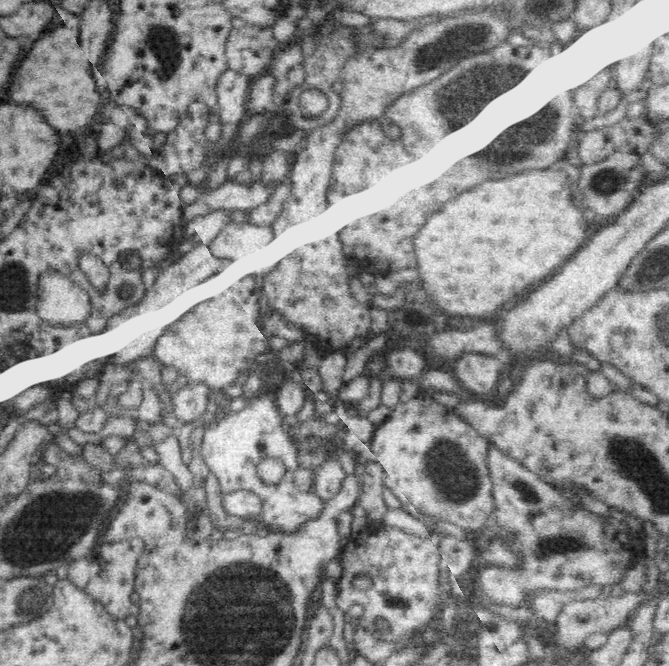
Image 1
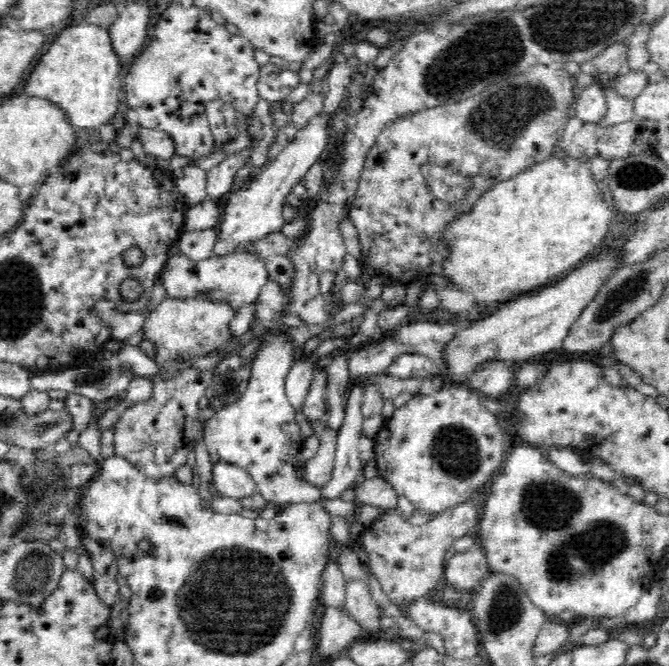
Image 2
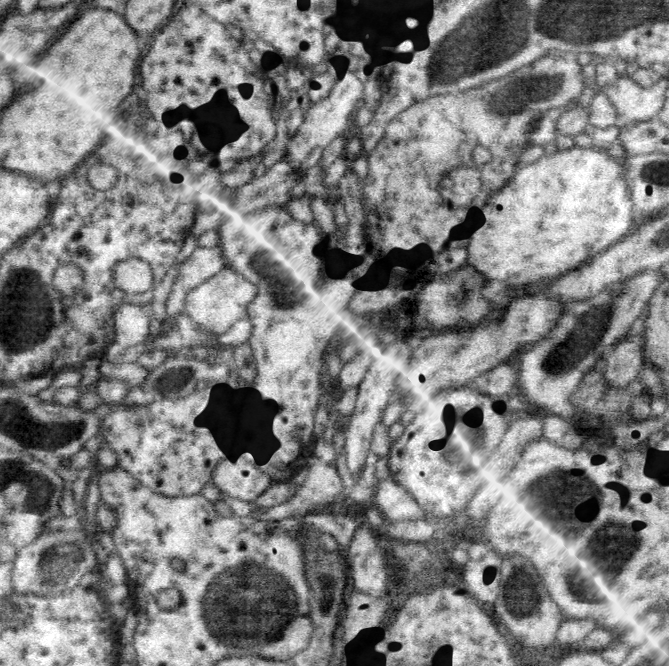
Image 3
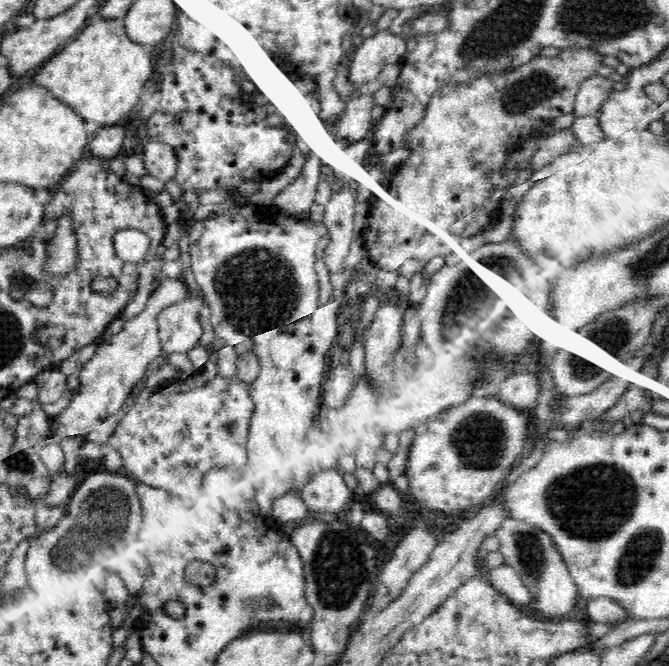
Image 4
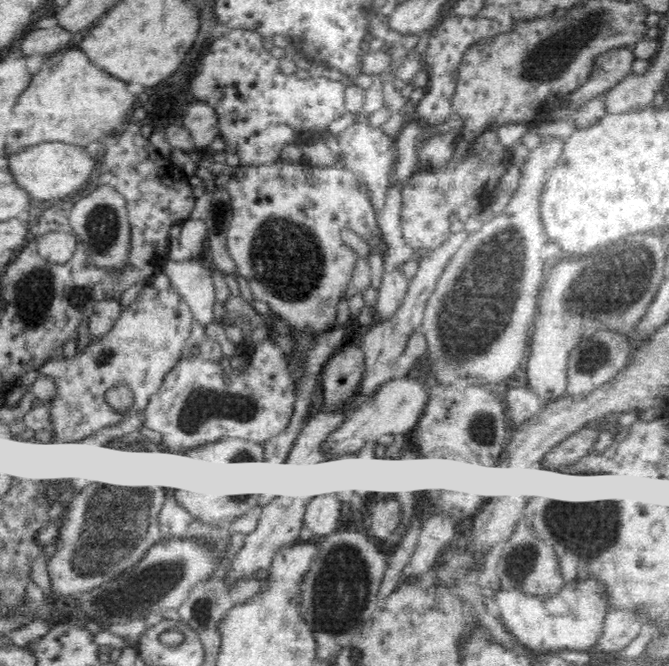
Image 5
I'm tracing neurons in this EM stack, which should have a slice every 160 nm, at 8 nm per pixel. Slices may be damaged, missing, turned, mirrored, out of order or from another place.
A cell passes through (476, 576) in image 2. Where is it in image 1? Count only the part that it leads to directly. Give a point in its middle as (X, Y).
(455, 556)

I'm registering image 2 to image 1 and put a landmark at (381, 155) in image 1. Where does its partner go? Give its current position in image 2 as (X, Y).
(394, 176)

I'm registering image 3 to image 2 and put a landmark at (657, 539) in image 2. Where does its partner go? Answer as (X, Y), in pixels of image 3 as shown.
(651, 534)

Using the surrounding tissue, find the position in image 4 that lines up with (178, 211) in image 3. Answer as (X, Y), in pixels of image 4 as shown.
(146, 227)

